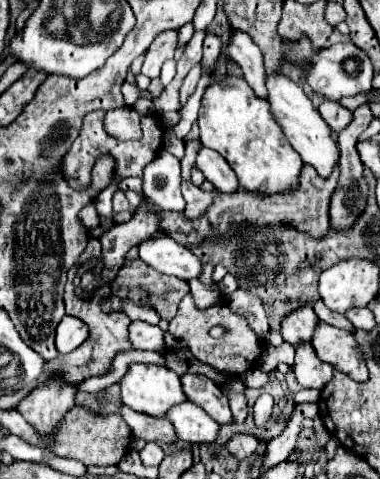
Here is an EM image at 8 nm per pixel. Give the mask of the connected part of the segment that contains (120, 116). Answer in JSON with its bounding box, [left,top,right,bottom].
[105,107,141,141]

